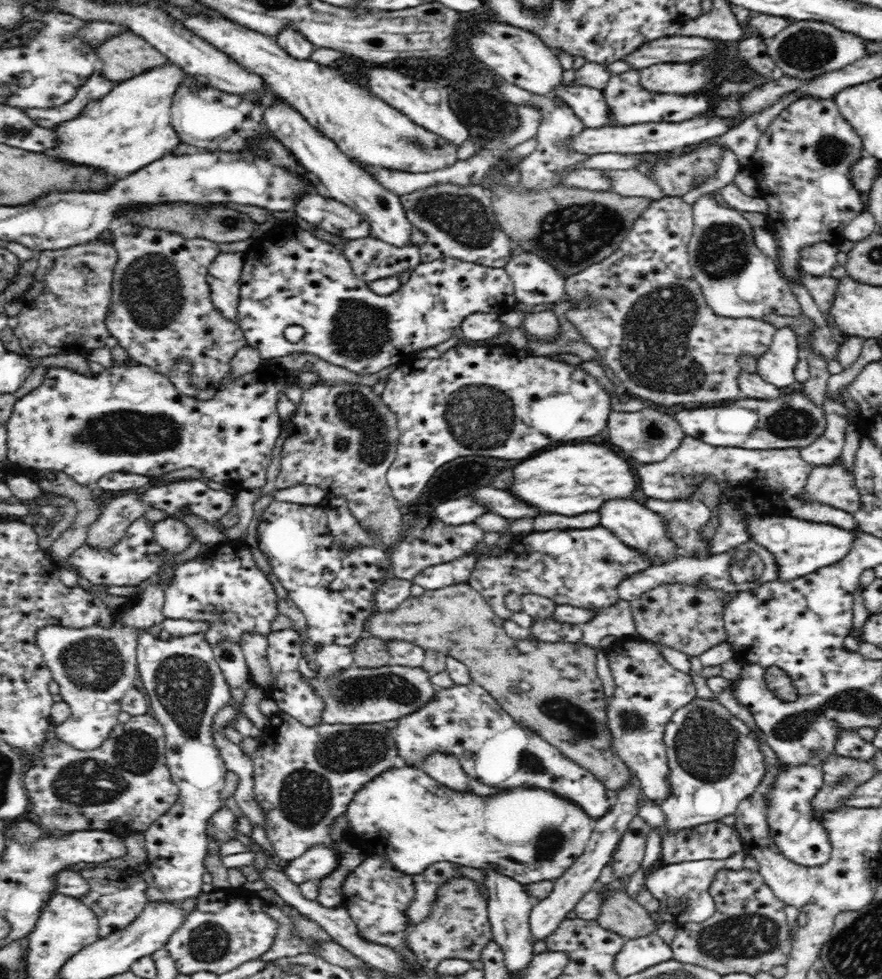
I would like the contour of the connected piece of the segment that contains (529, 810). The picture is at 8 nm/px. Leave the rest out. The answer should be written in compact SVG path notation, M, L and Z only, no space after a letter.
M406 764L402 768L389 768L388 771L383 772L368 784L365 784L350 801L345 815L349 820L354 836L366 840L366 846L369 846L368 853L385 856L396 867L396 870L399 870L400 872L405 872L406 874L414 876L424 872L431 864L448 861L456 863L457 865L470 866L470 868L477 868L478 870L486 872L492 869L492 871L498 871L498 873L508 876L522 885L535 884L542 880L556 881L560 878L584 852L586 843L590 840L594 824L594 819L591 816L588 816L588 814L582 810L581 806L578 806L574 801L559 796L557 793L551 792L550 790L514 787L512 790L502 790L502 792L496 792L496 794L490 794L490 796L478 796L470 790L454 790L453 788L444 786L442 783L434 780L434 778L428 773L425 773L422 769Z

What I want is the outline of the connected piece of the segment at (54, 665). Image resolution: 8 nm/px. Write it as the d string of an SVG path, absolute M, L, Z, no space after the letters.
M165 522L154 525L152 528L155 544L162 548L164 552L164 560L158 572L154 572L152 576L144 578L138 587L138 590L131 595L127 603L117 607L112 612L112 622L110 626L99 626L92 624L86 628L64 627L48 625L39 628L36 632L36 646L42 653L44 665L50 669L54 682L58 683L59 694L62 700L68 704L72 711L71 717L62 724L54 725L52 729L56 738L60 741L76 747L81 751L90 751L98 748L110 734L110 730L118 724L118 714L122 711L121 700L126 691L135 688L134 680L138 678L137 667L137 646L138 637L142 631L146 631L152 626L160 626L165 619L163 615L163 606L165 603L165 590L171 583L176 572L184 560L176 563L175 556L184 553L189 549L191 544L196 540L196 532L193 532L188 525L183 523Z

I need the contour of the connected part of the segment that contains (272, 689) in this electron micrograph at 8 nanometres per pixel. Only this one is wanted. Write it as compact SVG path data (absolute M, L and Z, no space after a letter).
M291 628L272 631L266 636L265 641L267 643L266 657L268 657L268 667L270 667L273 682L270 685L254 686L260 687L265 692L265 698L270 698L276 703L279 712L284 711L300 724L308 728L322 724L322 713L325 711L326 703L323 696L316 693L316 689L310 687L310 683L304 677L305 672L302 668L306 666L306 663L298 633Z

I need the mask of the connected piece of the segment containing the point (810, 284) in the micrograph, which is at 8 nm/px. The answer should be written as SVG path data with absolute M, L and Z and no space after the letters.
M801 265L796 266L796 269L800 271L800 283L813 296L814 302L818 305L818 309L824 315L824 319L828 321L827 328L838 329L834 317L830 314L831 304L834 302L836 288L838 288L838 279L834 279L828 275L812 276L801 268Z

